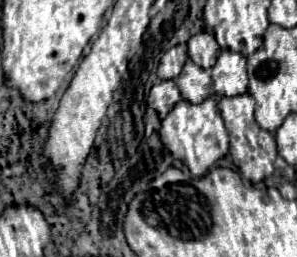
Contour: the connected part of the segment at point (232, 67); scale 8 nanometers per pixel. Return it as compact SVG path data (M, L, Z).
M223 51L213 67L213 91L217 97L247 93L247 59L233 51Z

